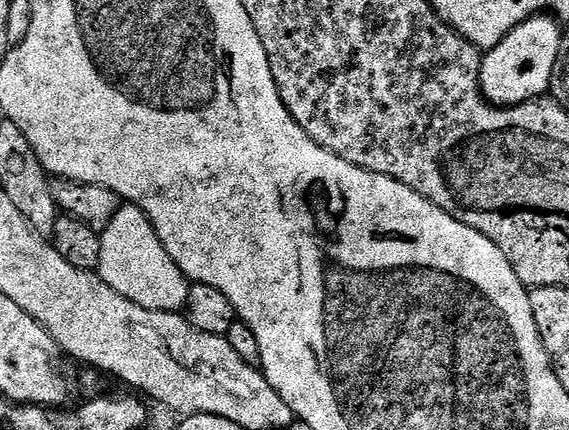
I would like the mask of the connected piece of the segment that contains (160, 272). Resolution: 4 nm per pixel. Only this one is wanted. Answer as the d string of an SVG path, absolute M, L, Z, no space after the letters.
M134 206L120 207L99 239L97 275L119 296L150 312L179 312L186 305L189 281L169 258L147 215Z

